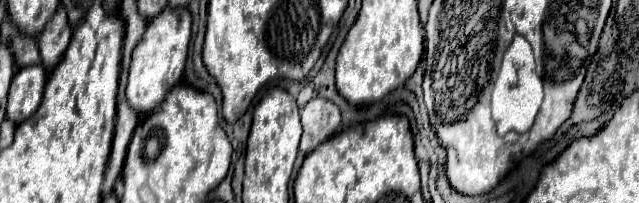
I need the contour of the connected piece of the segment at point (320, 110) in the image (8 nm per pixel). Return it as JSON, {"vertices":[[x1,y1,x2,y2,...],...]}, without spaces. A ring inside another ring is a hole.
{"vertices":[[313,98,301,108,301,122,303,138,299,150,309,154,337,132,341,126,341,110,327,98]]}

